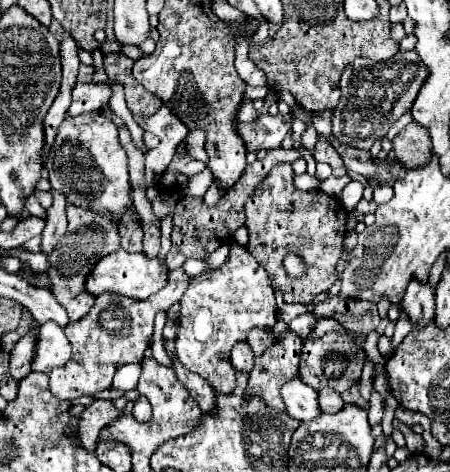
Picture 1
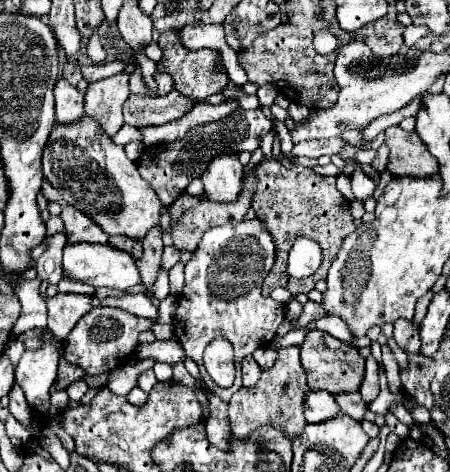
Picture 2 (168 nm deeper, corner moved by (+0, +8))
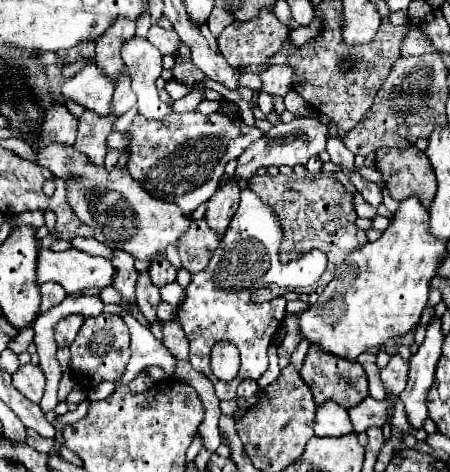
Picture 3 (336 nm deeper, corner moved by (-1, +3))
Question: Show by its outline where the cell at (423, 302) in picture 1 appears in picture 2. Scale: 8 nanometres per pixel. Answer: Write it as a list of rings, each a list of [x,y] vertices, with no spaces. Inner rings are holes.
[[[397,320],[393,340],[405,354],[419,352],[419,326],[415,326],[411,320]]]

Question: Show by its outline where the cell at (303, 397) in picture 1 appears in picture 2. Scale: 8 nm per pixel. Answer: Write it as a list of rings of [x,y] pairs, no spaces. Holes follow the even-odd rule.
[[[307,392],[305,396],[305,418],[309,424],[331,420],[339,414],[339,406],[329,392]]]

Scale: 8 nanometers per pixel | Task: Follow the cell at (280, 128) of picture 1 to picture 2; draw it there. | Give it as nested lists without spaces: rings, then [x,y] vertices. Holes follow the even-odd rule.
[[[237,108],[235,112],[227,114],[225,118],[217,120],[217,122],[209,122],[209,124],[203,124],[203,126],[193,126],[187,132],[187,136],[183,136],[175,142],[149,146],[139,156],[137,168],[139,168],[141,178],[147,180],[153,186],[159,200],[165,206],[171,206],[185,192],[185,188],[191,180],[201,178],[207,164],[215,156],[219,156],[219,152],[255,152],[259,148],[261,136],[265,136],[271,128],[273,128],[273,124],[261,112],[261,108],[257,108],[257,110]]]

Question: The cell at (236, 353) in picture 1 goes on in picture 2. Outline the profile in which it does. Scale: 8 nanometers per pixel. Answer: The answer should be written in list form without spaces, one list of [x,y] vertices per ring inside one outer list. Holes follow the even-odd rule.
[[[247,356],[241,364],[241,372],[243,372],[243,386],[255,386],[259,376],[261,376],[261,368],[259,364],[253,360],[253,356]]]

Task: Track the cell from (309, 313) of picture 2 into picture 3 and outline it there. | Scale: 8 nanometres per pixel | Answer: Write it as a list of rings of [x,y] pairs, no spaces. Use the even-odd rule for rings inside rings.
[[[304,311],[292,313],[292,315],[288,315],[288,317],[284,319],[284,325],[286,325],[286,337],[284,337],[284,341],[280,343],[280,347],[278,347],[280,369],[284,369],[284,367],[288,365],[292,351],[294,351],[294,349],[300,345],[300,341],[302,341],[302,331],[300,331],[300,327],[298,327],[298,319],[300,319],[302,313],[304,313]]]

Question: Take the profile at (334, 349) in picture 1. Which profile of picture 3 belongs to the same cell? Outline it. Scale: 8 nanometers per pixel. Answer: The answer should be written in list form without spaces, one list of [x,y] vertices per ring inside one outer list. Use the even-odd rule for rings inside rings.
[[[310,345],[308,355],[304,359],[304,365],[300,369],[300,375],[304,383],[312,389],[314,401],[324,403],[324,401],[334,401],[342,405],[344,409],[350,409],[358,405],[366,395],[368,395],[368,381],[364,367],[358,361],[348,361],[344,357],[334,357],[332,353],[324,353],[320,347]]]

